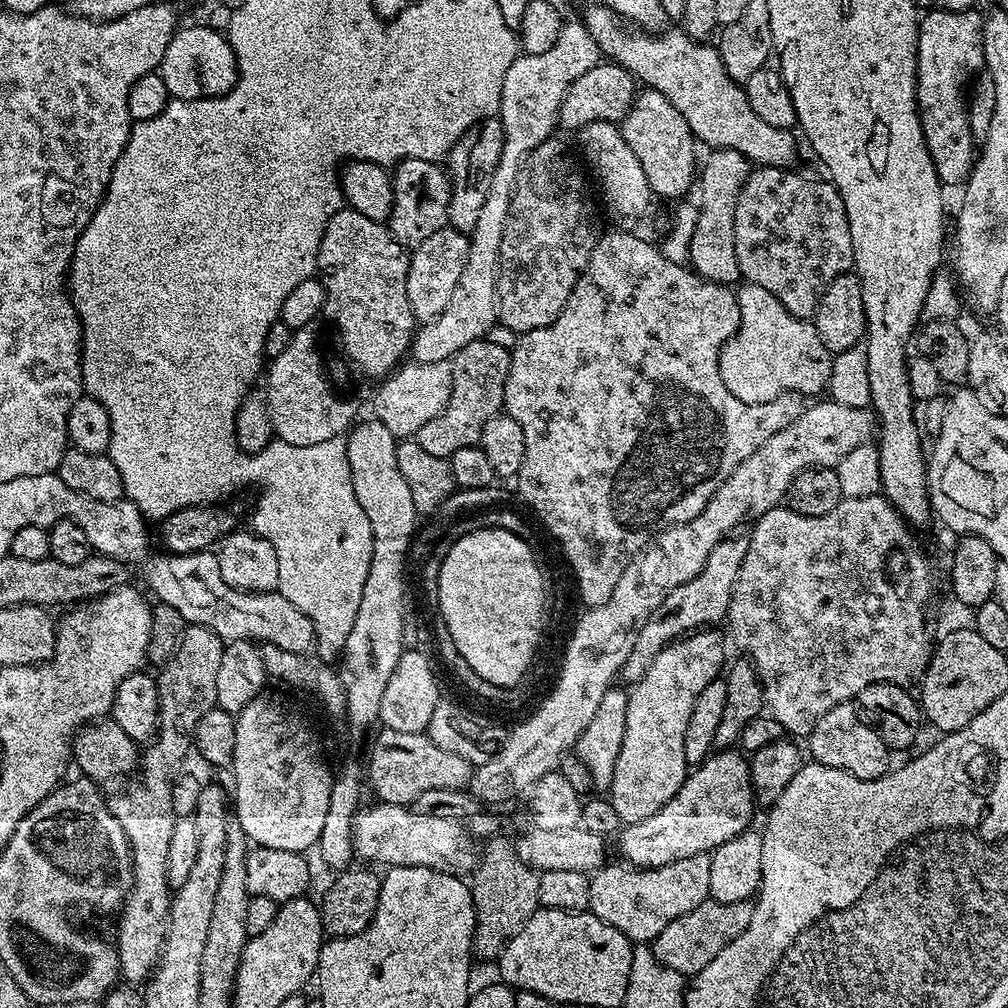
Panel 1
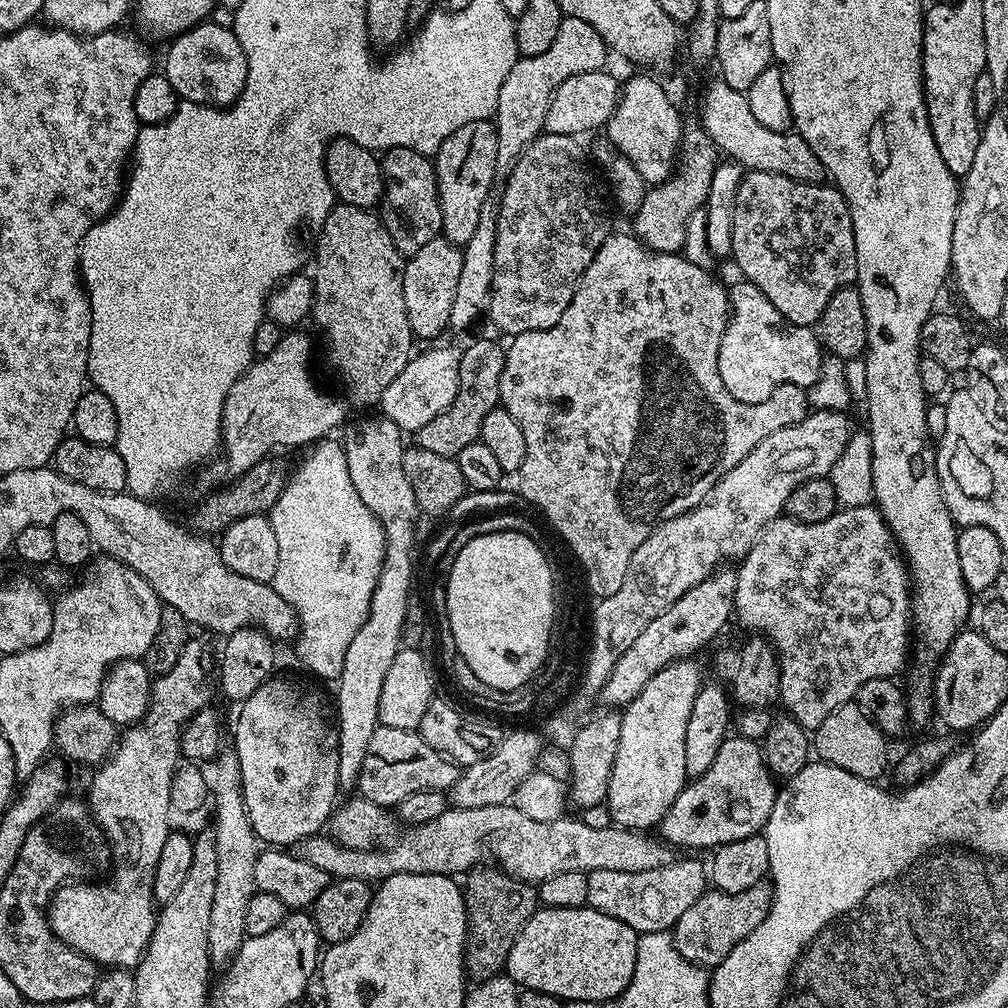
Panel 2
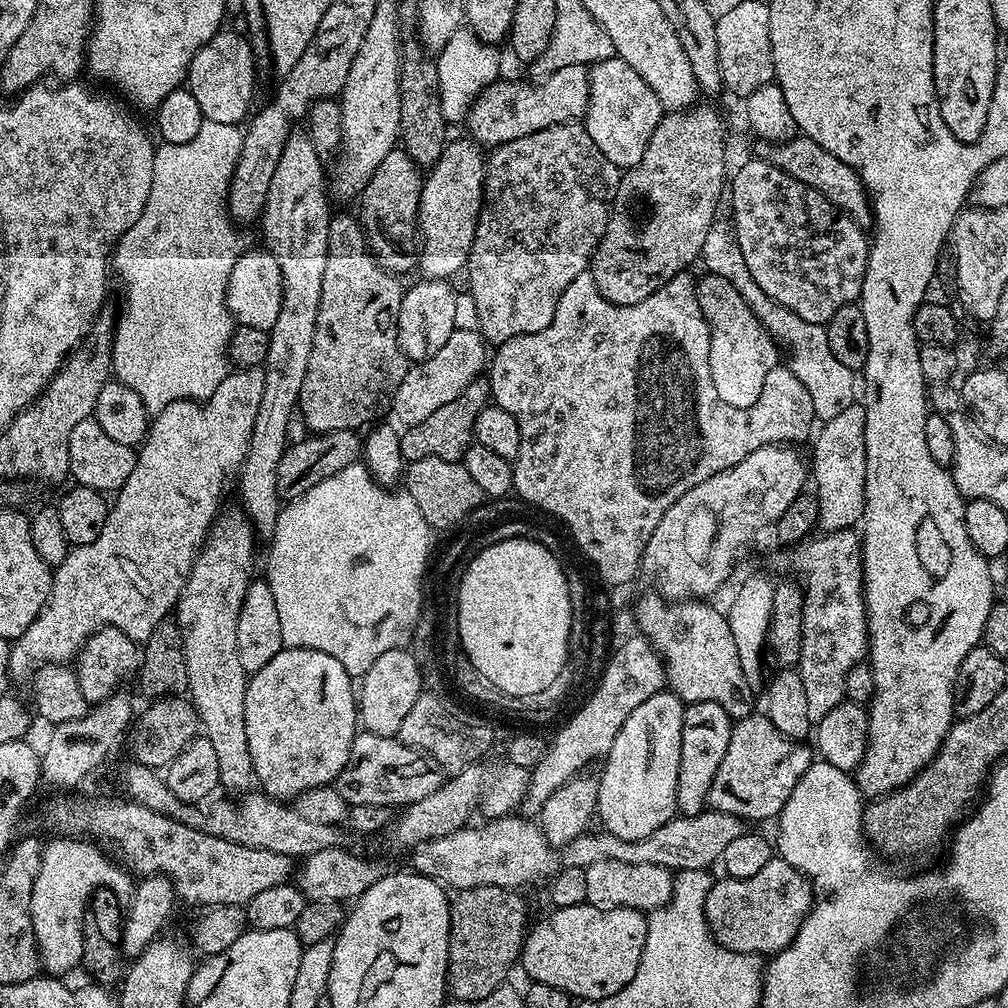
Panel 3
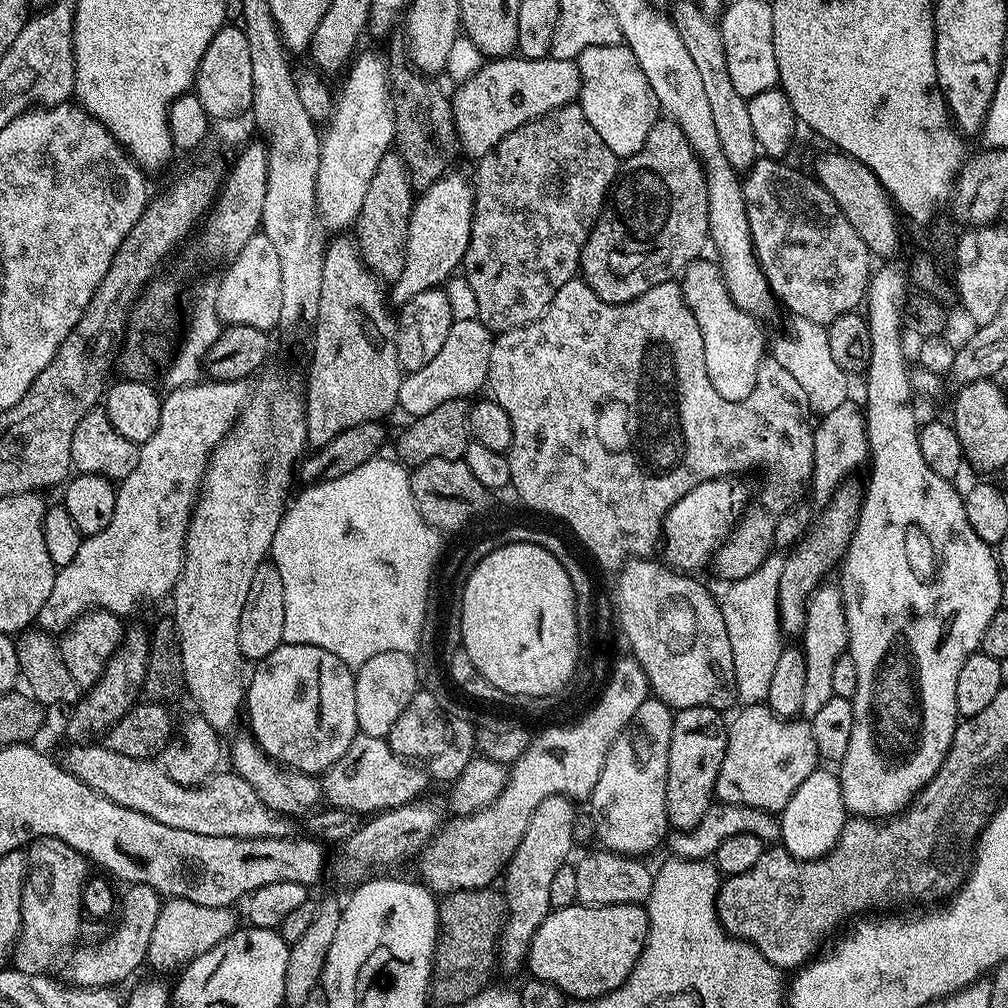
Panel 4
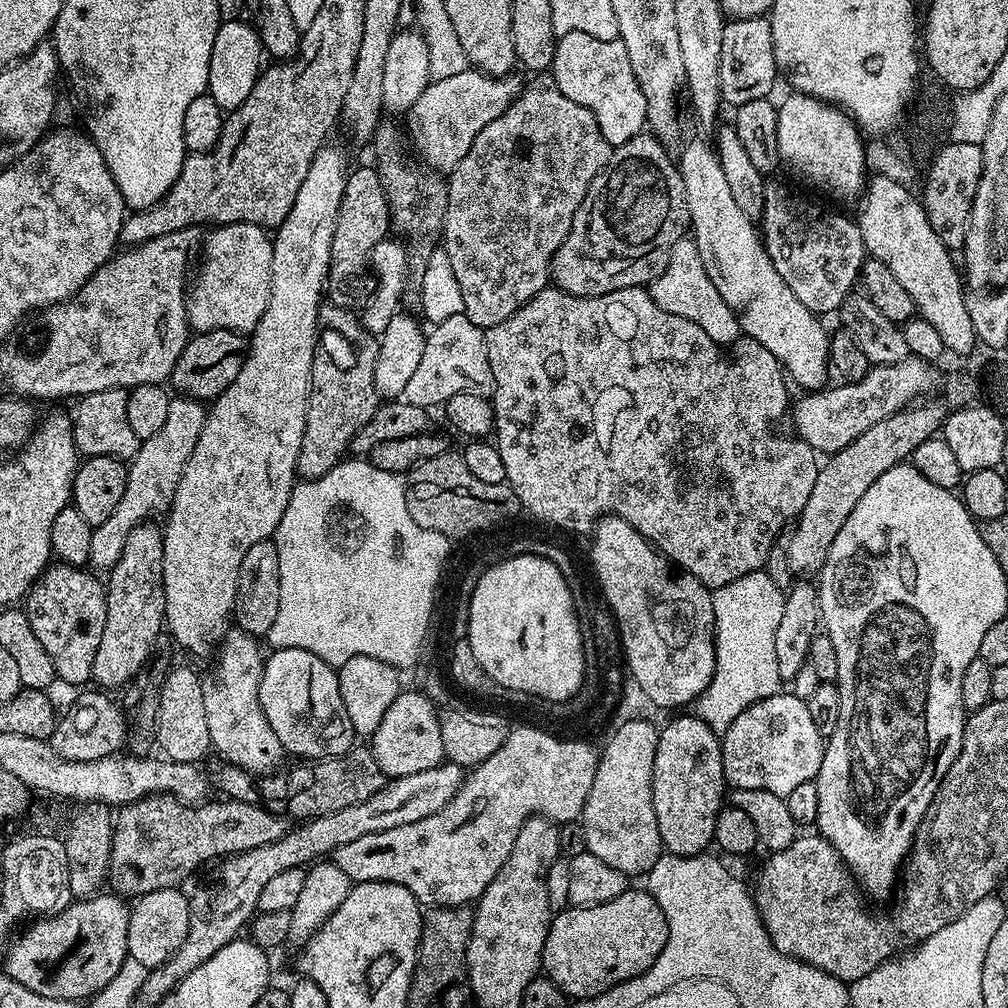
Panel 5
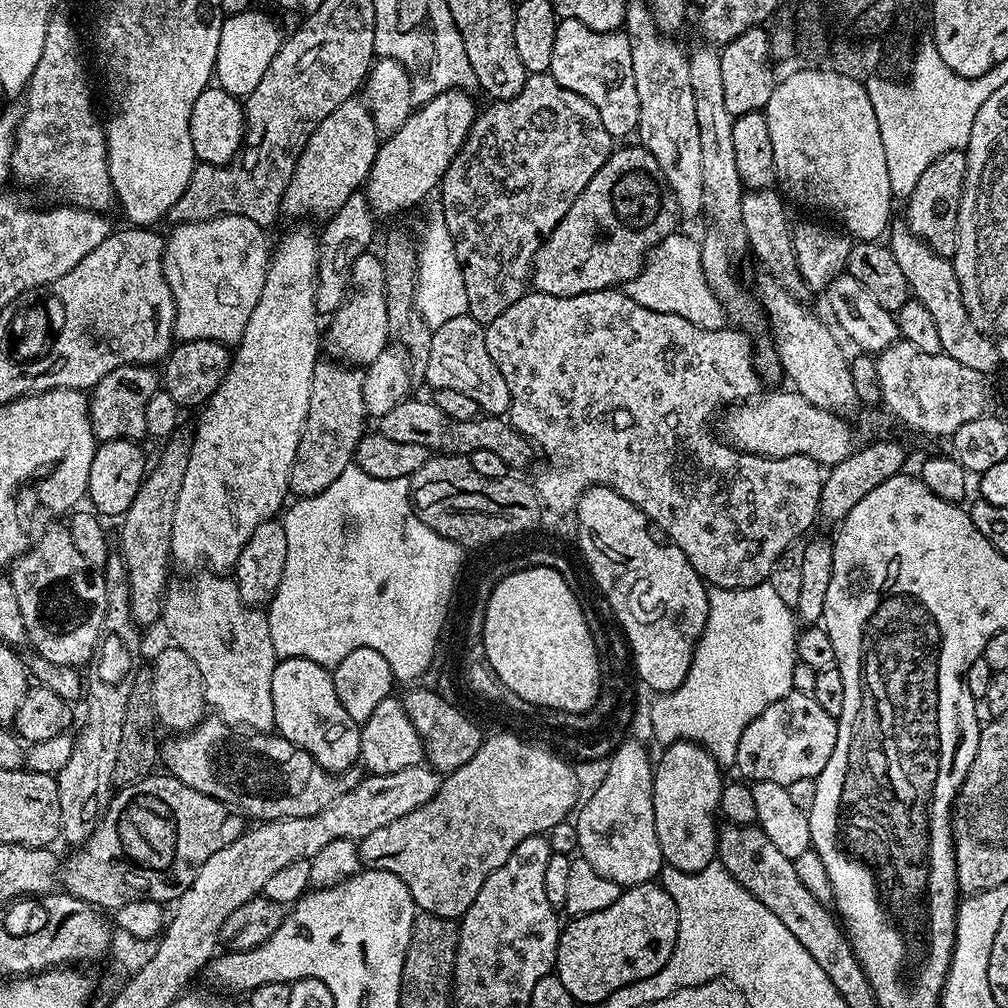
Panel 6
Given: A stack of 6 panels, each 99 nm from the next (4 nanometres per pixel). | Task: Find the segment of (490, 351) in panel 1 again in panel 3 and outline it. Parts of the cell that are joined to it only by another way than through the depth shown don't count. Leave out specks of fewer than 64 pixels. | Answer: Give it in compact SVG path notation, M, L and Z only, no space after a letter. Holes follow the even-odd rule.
M475 378L454 398L454 402L446 402L446 406L434 410L430 418L417 424L409 424L399 433L401 454L405 461L411 462L422 458L442 458L453 462L463 461L464 451L474 442L474 422L478 422L478 414L490 403L490 384L487 379Z

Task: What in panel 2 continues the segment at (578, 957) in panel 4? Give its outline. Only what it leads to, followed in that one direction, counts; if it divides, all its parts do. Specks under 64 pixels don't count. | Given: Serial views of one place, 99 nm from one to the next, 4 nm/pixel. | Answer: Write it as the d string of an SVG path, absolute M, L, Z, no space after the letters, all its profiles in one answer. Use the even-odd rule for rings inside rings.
M587 906L582 908L546 908L533 912L518 934L508 955L506 974L520 988L554 994L561 1002L570 1000L614 1000L621 996L634 976L638 934L626 922L602 914Z

